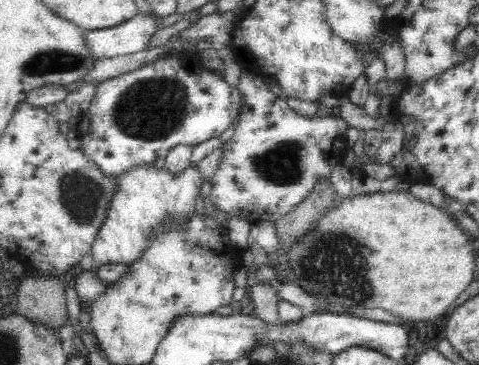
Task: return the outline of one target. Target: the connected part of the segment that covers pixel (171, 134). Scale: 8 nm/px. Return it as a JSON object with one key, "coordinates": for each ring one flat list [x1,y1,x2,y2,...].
{"coordinates":[[180,52,122,73,95,87,88,109,80,118,80,150,108,176,118,176,139,166,151,167,178,145,195,146,219,138,231,128,243,104,240,92,225,85,223,75,203,71,197,61,183,68]]}

